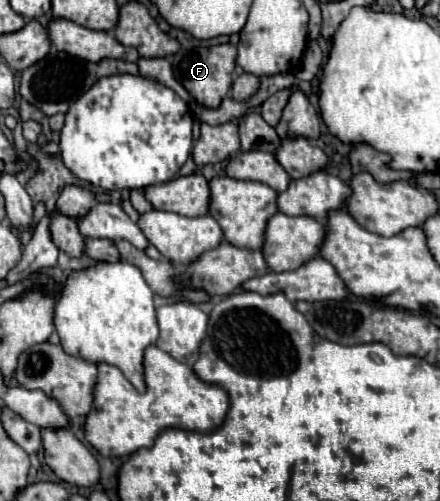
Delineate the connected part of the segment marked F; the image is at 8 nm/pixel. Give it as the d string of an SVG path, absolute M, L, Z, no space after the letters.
M231 43L217 45L217 47L203 47L203 49L193 49L185 51L181 49L171 57L173 71L177 81L191 93L191 97L205 107L219 107L221 101L227 97L231 89L231 73L235 69L235 57L237 57L237 47Z

